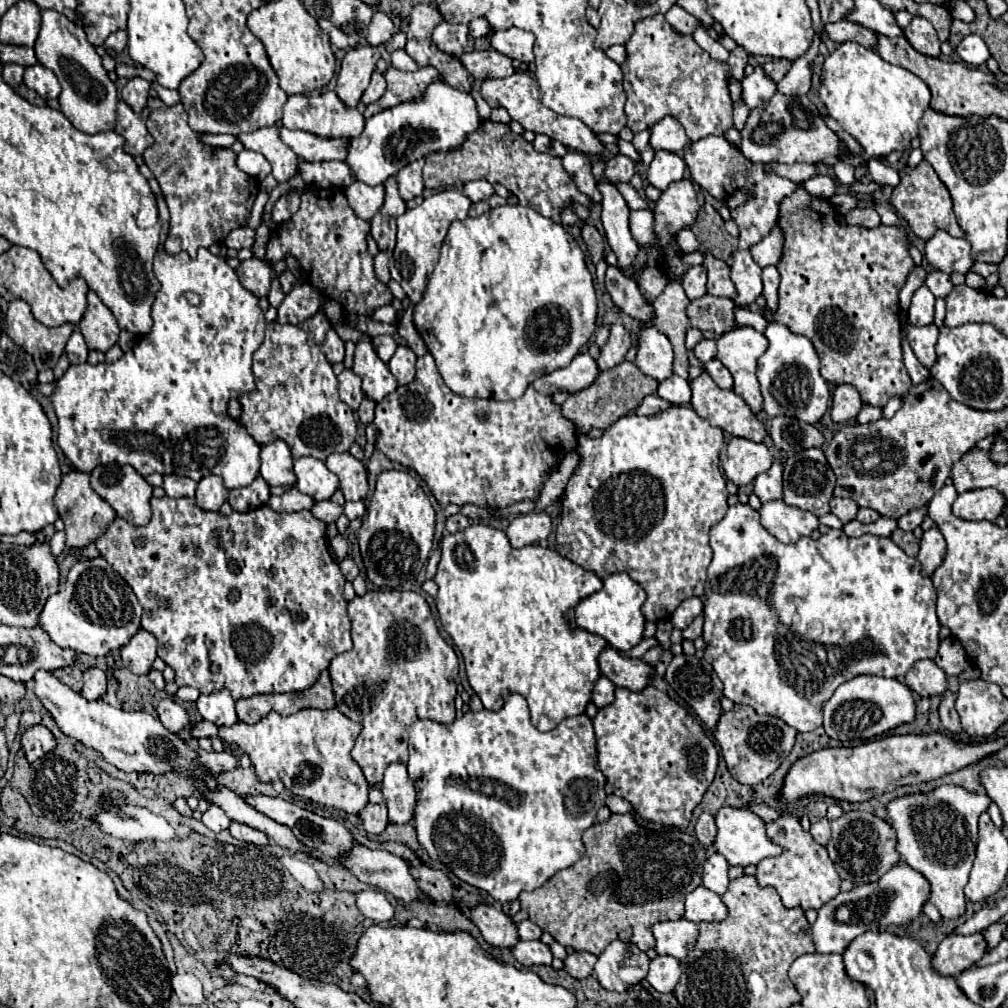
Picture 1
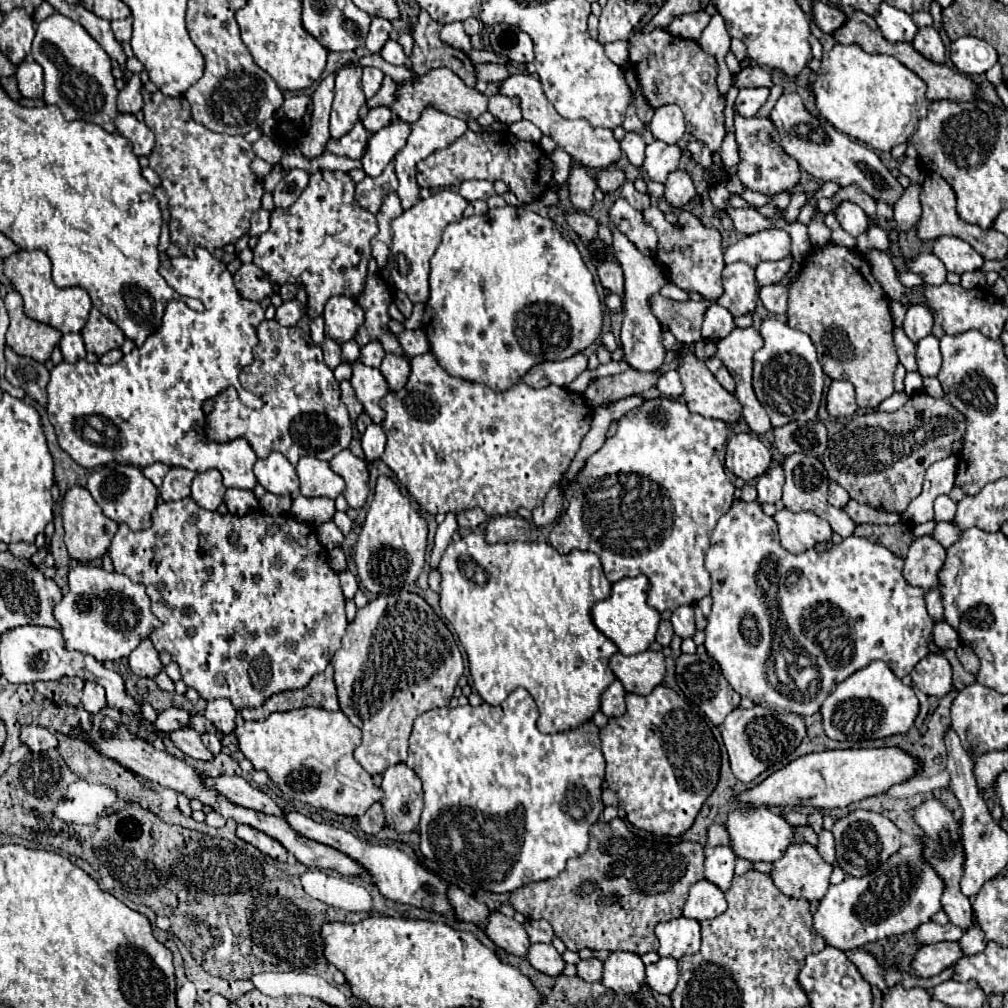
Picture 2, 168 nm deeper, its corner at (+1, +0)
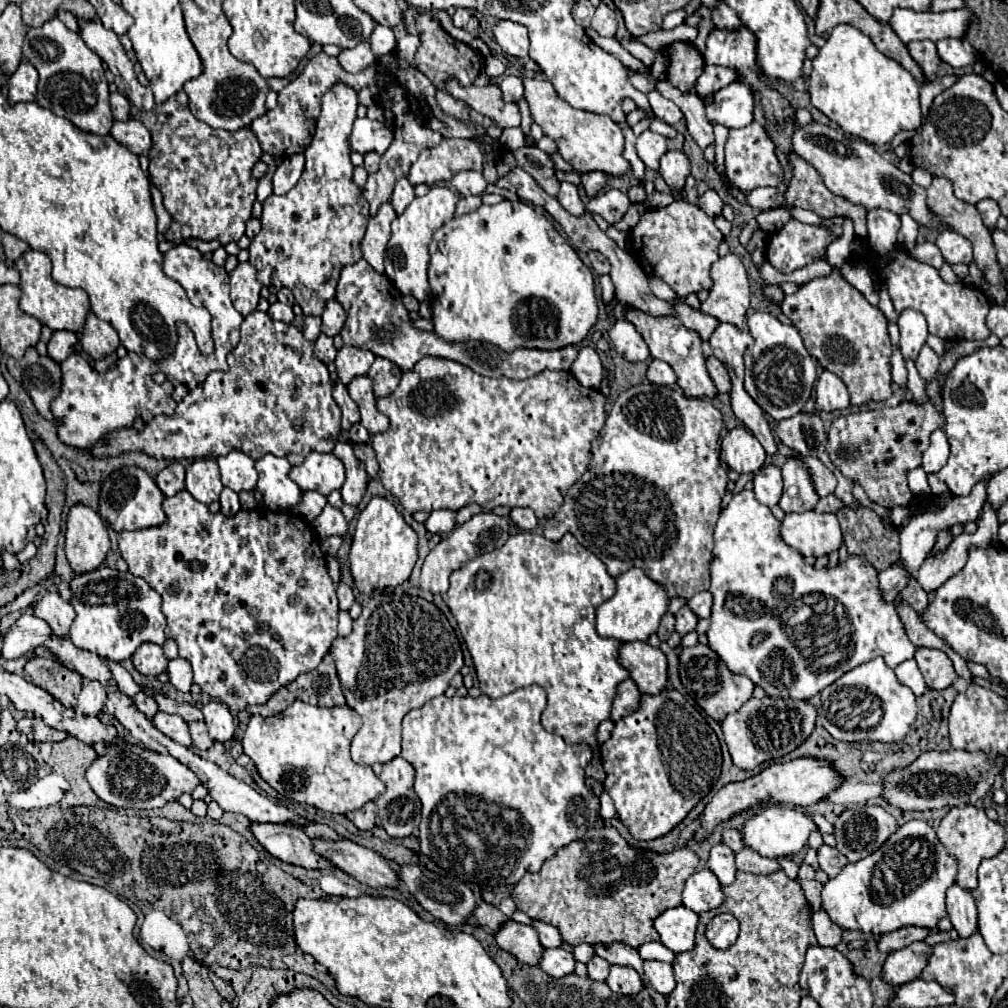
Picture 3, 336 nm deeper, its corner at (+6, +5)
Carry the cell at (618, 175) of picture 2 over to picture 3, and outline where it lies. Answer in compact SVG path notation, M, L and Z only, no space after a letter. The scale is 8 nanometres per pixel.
M592 171L592 173L584 173L580 175L582 179L582 185L584 185L584 191L588 197L594 197L606 183L606 175L600 173L600 171Z

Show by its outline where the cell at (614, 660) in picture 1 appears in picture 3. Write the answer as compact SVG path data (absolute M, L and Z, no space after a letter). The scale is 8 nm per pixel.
M644 641L624 643L620 649L620 663L630 671L638 689L648 695L658 695L668 685L666 655Z

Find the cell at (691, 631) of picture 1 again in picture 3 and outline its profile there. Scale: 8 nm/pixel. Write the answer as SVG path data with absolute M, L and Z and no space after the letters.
M702 591L702 593L696 593L690 601L688 601L688 607L700 617L710 617L710 607L712 607L712 593L710 591Z

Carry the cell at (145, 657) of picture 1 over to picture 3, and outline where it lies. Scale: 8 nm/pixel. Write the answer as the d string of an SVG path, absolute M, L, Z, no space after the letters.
M142 643L132 657L132 663L142 675L154 675L154 677L164 673L168 667L168 659L164 657L162 647L156 643Z

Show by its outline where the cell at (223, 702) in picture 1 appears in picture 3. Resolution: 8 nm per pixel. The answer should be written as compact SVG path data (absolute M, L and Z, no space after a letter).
M210 701L202 707L204 713L204 723L208 727L208 733L214 741L228 741L234 735L234 719L228 711L228 707L220 701Z

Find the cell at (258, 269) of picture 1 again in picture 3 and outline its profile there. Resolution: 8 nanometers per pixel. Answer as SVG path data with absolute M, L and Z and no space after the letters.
M240 263L232 273L230 273L230 299L244 317L252 313L258 305L260 299L260 289L262 283L256 279L256 269L250 263Z

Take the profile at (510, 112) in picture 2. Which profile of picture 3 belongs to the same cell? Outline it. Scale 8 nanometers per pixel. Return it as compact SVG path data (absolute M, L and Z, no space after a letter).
M516 75L504 77L504 81L500 83L500 89L502 89L502 95L504 95L506 101L518 101L524 93L522 77L516 77Z

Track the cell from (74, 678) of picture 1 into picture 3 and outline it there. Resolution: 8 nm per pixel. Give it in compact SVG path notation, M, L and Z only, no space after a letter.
M30 659L24 667L22 677L42 689L46 689L56 701L66 707L74 707L82 689L82 675L72 669L62 669L50 659Z

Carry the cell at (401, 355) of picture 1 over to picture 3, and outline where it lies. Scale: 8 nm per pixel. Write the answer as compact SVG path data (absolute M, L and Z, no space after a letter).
M378 357L372 363L372 367L368 371L368 377L372 379L372 391L374 391L376 399L380 399L380 397L390 395L398 387L402 371L394 363L390 363L388 359Z

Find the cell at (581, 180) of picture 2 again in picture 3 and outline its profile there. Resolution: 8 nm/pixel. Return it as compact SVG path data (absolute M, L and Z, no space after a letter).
M562 183L560 185L560 191L558 191L558 195L556 195L556 199L560 201L560 205L568 211L568 213L572 213L574 217L582 217L584 213L586 213L586 207L584 207L584 203L582 203L582 199L580 199L580 195L578 195L578 189L576 189L576 185L572 185L572 183Z

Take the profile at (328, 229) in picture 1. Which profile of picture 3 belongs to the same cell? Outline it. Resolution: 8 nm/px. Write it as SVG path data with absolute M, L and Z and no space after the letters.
M334 85L322 97L322 113L316 135L306 147L306 165L300 181L286 195L270 195L262 207L262 229L250 243L250 263L262 285L288 287L304 315L322 315L324 305L334 299L336 283L344 265L362 257L360 241L368 225L368 203L352 181L350 131L356 119L358 97L346 85Z

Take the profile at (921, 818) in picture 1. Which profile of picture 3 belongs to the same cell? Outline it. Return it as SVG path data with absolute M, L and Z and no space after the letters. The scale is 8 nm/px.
M950 887L950 891L946 893L946 907L948 917L960 937L970 937L978 931L976 905L970 891L962 887Z

